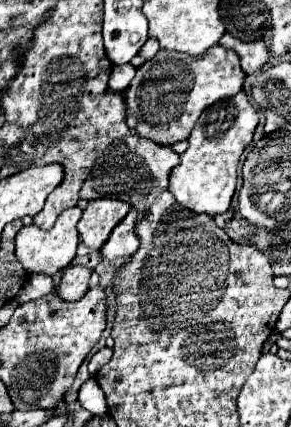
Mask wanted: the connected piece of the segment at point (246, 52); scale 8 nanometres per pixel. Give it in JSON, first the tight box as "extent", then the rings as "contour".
{"extent":[219,33,269,73],"contour":[[[225,33],[219,39],[219,45],[227,47],[227,49],[233,49],[239,55],[241,69],[245,73],[255,73],[269,59],[269,51],[267,51],[263,41],[249,41],[247,43],[247,41],[241,41],[241,39],[233,37],[231,33]]]}

